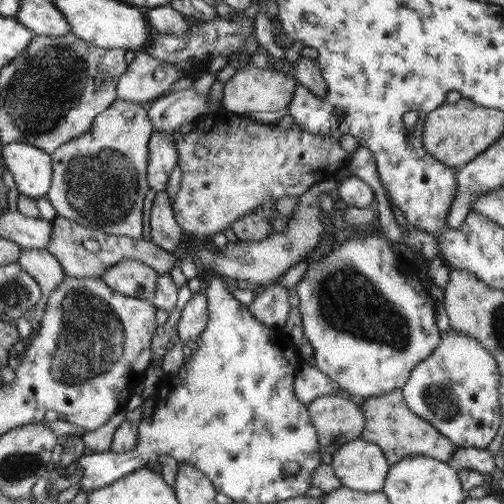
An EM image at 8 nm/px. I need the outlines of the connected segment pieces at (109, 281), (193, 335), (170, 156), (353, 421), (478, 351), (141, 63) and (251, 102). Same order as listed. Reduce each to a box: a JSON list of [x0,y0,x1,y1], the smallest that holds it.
[[101,259,160,302],[176,294,208,341],[148,131,178,192],[307,395,366,454],[401,330,503,449],[118,50,184,103],[223,60,298,114]]

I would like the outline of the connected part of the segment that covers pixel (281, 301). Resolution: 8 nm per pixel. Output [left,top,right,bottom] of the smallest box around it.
[248,285,290,328]

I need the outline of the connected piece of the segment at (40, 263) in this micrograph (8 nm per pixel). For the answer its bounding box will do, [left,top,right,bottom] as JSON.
[17,249,66,321]

